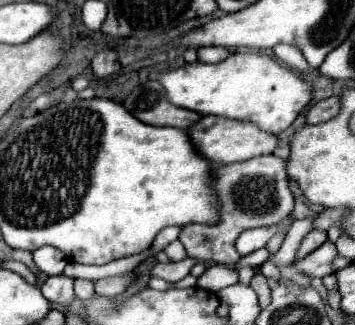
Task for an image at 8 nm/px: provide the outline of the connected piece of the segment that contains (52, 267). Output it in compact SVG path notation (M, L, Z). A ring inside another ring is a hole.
M42 246L34 252L34 262L44 274L56 276L56 274L64 272L64 266L68 264L68 258L62 250L56 250L52 246Z

